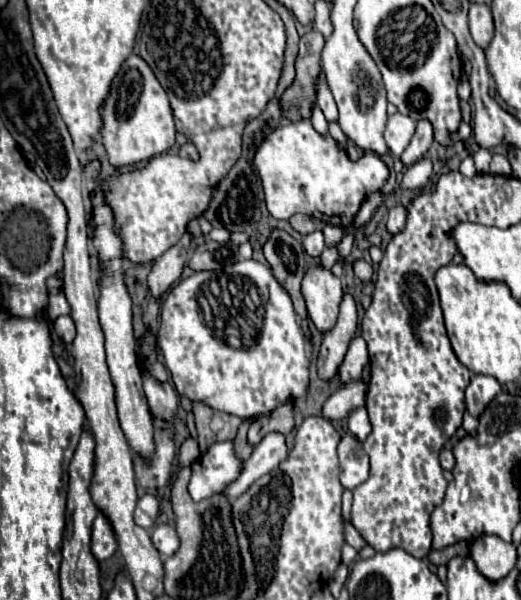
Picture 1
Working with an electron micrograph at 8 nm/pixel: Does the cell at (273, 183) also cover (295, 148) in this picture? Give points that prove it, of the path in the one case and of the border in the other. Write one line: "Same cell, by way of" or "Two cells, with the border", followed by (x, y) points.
Same cell, by way of (282, 165)

